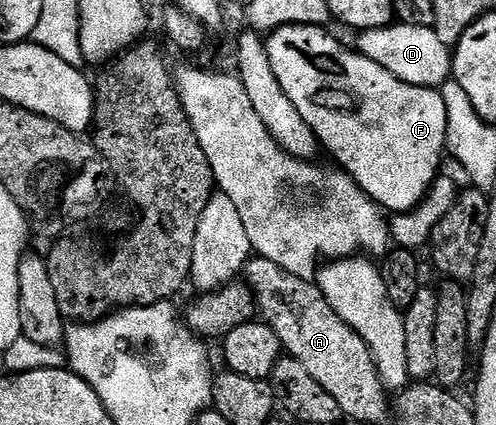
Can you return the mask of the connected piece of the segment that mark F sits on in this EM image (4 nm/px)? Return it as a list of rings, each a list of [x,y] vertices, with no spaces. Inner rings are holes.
[[[290,24],[284,25],[270,32],[265,37],[266,50],[268,58],[272,62],[272,71],[276,74],[276,82],[280,82],[280,86],[284,86],[284,94],[288,94],[288,98],[292,102],[292,106],[296,106],[296,110],[300,110],[300,118],[304,118],[304,122],[308,122],[308,126],[314,131],[319,145],[323,149],[326,148],[339,160],[341,171],[346,172],[356,181],[375,204],[381,206],[387,213],[397,214],[399,212],[407,212],[422,203],[427,192],[429,192],[435,180],[440,175],[438,167],[442,164],[442,152],[447,151],[446,147],[446,131],[448,130],[448,114],[444,110],[444,98],[441,91],[437,88],[421,88],[420,86],[412,86],[408,82],[400,82],[400,78],[396,78],[396,74],[388,74],[388,70],[384,70],[384,66],[376,66],[376,62],[372,62],[368,58],[364,58],[361,52],[342,48],[342,44],[328,32],[325,27],[316,25],[300,25]]]

